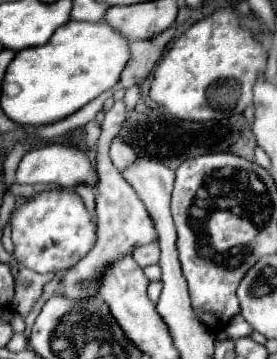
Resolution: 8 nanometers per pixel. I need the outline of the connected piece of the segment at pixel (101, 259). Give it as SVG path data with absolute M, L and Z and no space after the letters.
M115 101L113 107L107 109L107 113L105 113L105 121L103 121L103 125L101 125L101 137L99 137L99 143L97 143L97 173L99 173L99 179L101 179L99 189L97 189L97 197L95 197L95 201L97 201L97 223L99 223L99 225L97 225L97 243L95 243L95 247L65 275L65 279L63 279L63 283L61 283L61 289L59 289L59 293L67 295L67 297L71 297L71 299L85 299L85 297L95 295L95 293L97 293L97 287L99 287L99 277L101 277L103 269L105 269L111 261L115 261L115 259L131 253L135 247L139 247L139 245L143 245L143 243L153 243L153 241L159 239L159 237L155 235L153 219L151 219L151 215L147 215L147 209L143 207L143 201L135 195L133 187L121 177L121 173L115 169L115 165L113 165L111 159L109 159L109 143L111 143L113 135L121 131L123 121L125 121L125 103L123 103L123 101Z

